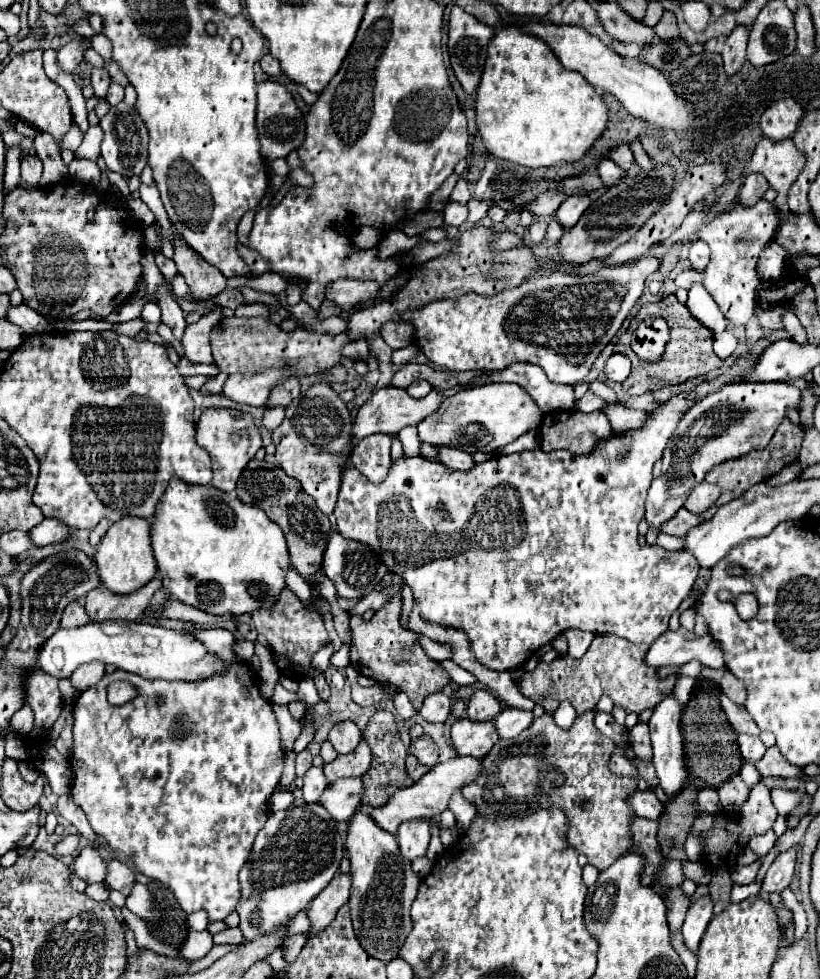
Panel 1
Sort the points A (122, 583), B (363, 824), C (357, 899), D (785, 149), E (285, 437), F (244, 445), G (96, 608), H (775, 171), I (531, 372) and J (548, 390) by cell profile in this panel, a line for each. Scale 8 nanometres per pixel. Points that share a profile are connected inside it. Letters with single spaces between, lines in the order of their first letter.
A
B C
D H
E
F
G
I J

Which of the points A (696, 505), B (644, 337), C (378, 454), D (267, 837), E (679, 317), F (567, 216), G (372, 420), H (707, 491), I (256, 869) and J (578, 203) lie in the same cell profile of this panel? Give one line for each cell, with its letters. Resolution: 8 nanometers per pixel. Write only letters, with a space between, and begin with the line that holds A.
A H
B
C
D I
E
F J
G

